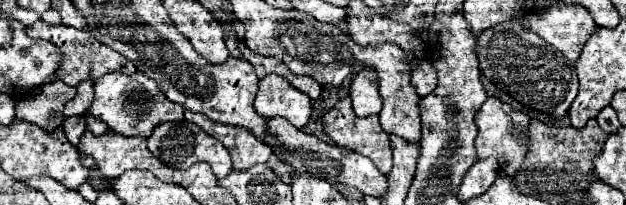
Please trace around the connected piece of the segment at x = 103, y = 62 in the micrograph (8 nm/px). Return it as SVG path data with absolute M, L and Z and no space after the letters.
M37 21L33 25L27 27L27 35L29 37L39 37L39 39L47 39L51 43L55 43L55 47L59 47L61 55L63 55L63 63L59 65L59 77L55 75L55 79L63 81L63 83L69 83L69 85L77 85L81 83L83 79L89 79L89 81L95 81L99 79L101 75L105 73L111 73L111 71L121 71L121 73L133 73L135 71L135 65L115 53L113 49L109 49L107 45L99 43L97 39L89 39L89 35L85 31L79 31L79 29L73 29L73 27L65 27L65 25L49 25L45 21Z

